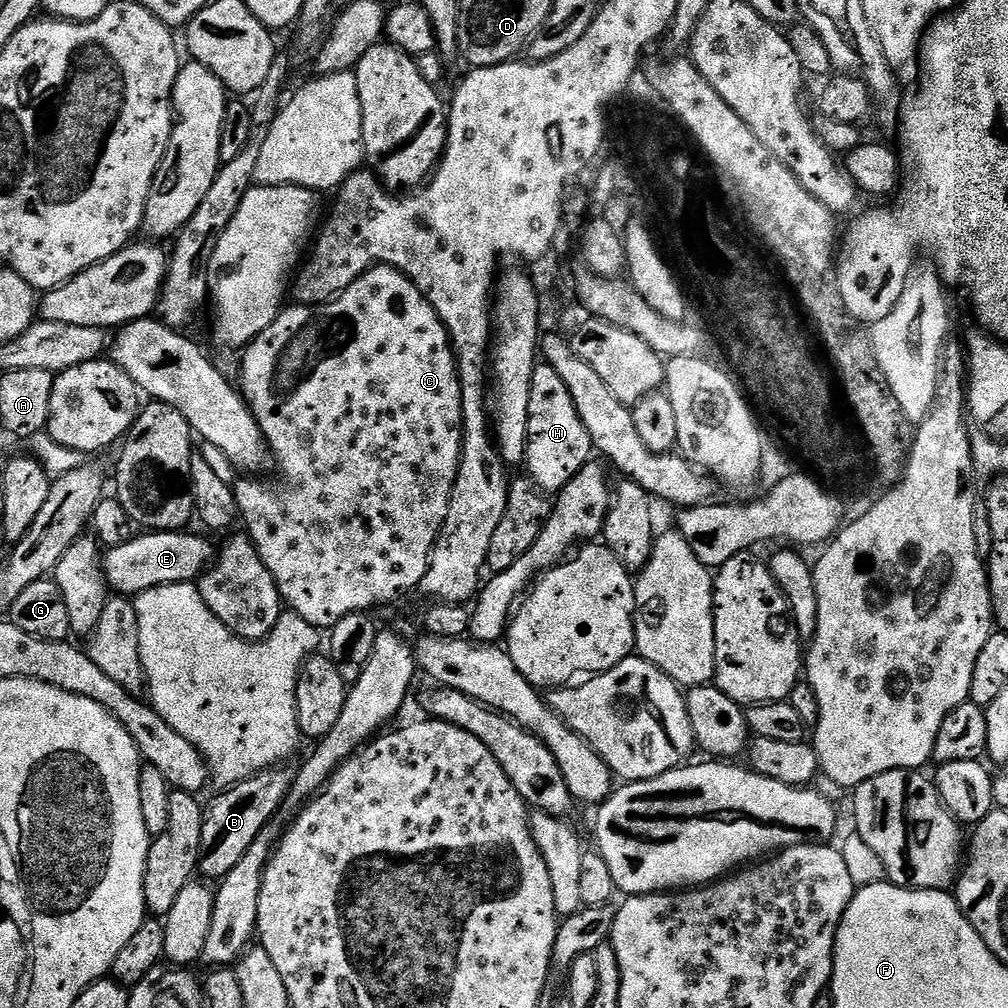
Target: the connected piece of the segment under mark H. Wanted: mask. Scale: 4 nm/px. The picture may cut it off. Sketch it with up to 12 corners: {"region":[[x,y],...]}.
{"region":[[537,363],[528,479],[559,494],[593,456],[562,378]]}

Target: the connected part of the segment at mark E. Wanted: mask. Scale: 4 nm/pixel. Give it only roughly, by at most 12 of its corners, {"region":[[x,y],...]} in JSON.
{"region":[[192,530],[145,531],[103,553],[113,593],[191,584],[214,559]]}

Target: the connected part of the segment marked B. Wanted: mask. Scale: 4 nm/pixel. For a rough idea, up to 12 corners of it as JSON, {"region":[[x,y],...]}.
{"region":[[263,768],[207,805],[199,875],[223,880],[284,808],[296,768]]}

